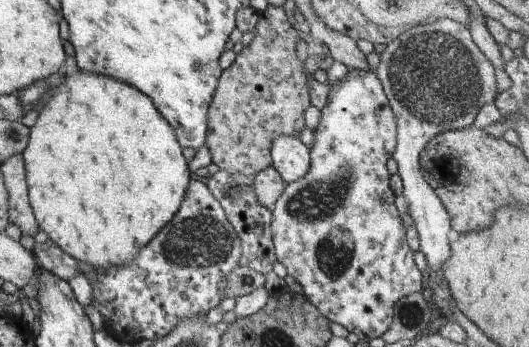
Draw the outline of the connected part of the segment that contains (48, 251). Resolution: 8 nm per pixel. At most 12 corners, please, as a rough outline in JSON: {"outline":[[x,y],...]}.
{"outline":[[46,231],[35,236],[33,254],[40,269],[65,281],[80,274],[76,259]]}

